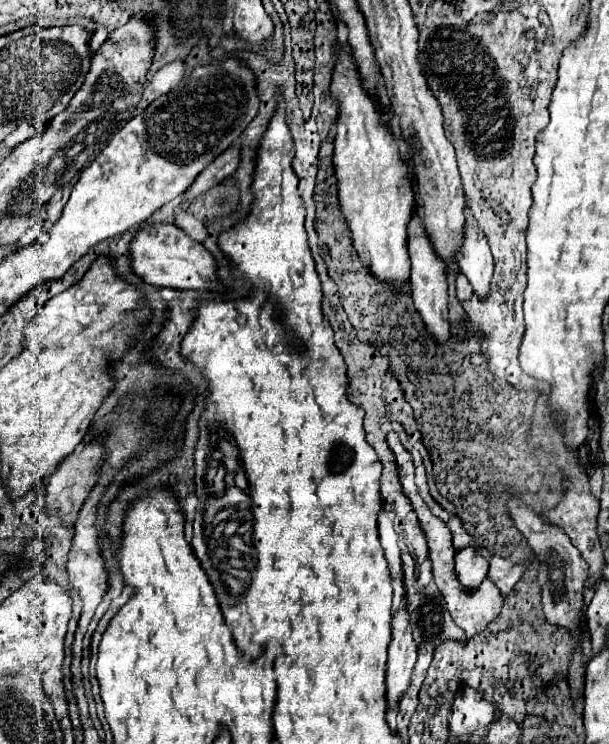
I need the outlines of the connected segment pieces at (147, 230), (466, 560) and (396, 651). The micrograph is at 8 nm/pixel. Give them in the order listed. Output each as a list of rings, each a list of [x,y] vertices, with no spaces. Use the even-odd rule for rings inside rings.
[[[151,224],[135,234],[129,242],[131,270],[147,284],[167,286],[175,290],[223,290],[215,282],[215,260],[203,244],[191,240],[175,224]]]
[[[465,548],[465,550],[457,552],[457,556],[455,556],[455,570],[457,570],[459,582],[465,588],[473,590],[473,588],[479,588],[479,584],[487,578],[489,564],[473,548]]]
[[[405,606],[399,608],[397,616],[391,622],[393,640],[389,644],[389,662],[387,662],[387,706],[395,708],[397,702],[405,696],[405,688],[409,688],[411,672],[417,662],[417,646],[411,638],[409,616]]]

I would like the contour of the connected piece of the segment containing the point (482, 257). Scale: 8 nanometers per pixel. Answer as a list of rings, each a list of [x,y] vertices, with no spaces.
[[[473,218],[465,222],[465,244],[457,254],[459,270],[469,278],[473,292],[477,298],[485,300],[491,292],[491,278],[493,278],[493,258],[485,234],[477,226]]]

